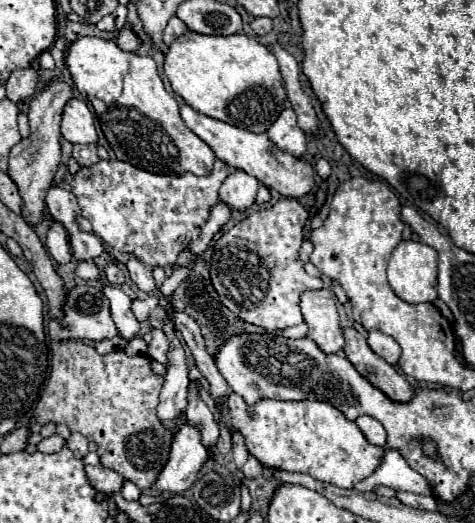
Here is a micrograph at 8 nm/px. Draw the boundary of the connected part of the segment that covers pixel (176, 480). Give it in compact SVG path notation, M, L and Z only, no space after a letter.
M184 425L172 443L168 463L156 479L158 491L182 493L190 489L198 477L198 471L208 461L208 453L200 443L200 431L192 425Z

